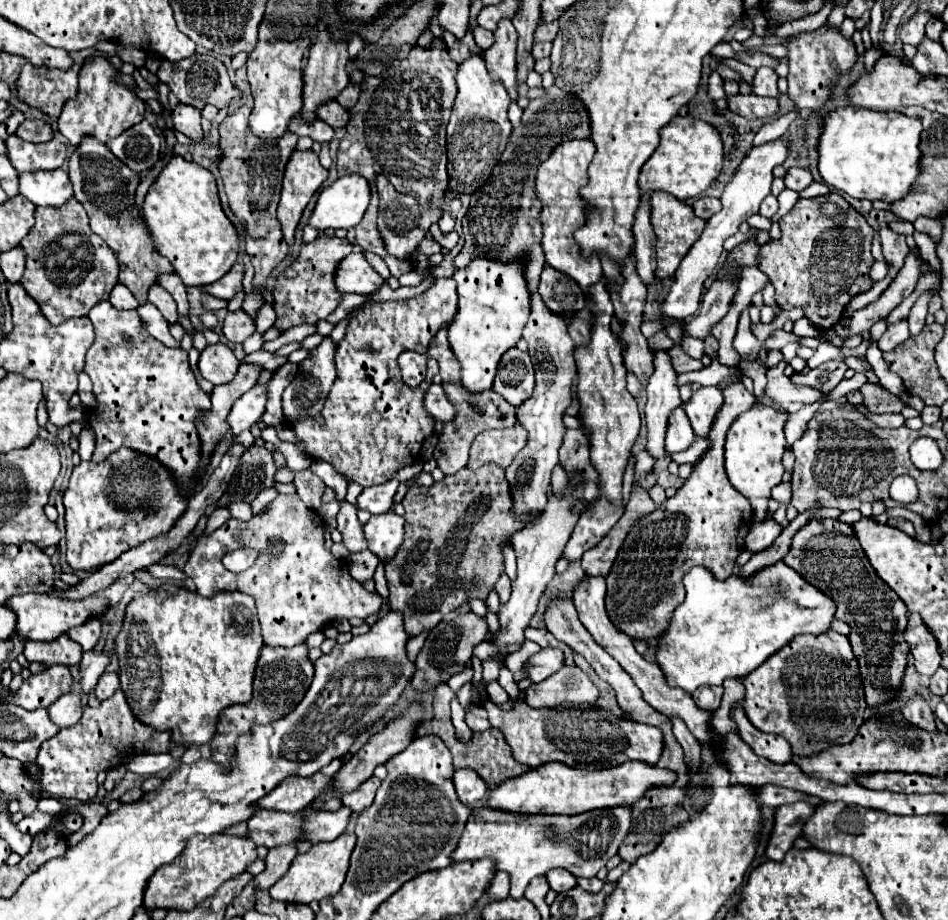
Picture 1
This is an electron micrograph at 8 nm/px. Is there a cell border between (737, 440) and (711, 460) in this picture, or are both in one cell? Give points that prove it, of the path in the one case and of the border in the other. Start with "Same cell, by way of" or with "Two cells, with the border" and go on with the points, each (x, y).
Two cells, with the border (737, 491), (730, 483), (725, 470), (725, 440), (732, 423), (738, 418), (738, 415), (745, 413), (755, 405)

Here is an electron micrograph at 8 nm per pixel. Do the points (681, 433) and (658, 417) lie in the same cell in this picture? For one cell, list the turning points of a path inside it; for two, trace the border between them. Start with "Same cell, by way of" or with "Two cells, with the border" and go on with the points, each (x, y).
Two cells, with the border (667, 454), (665, 448), (665, 438), (667, 433), (668, 419), (670, 418), (670, 413), (674, 412), (674, 409), (683, 406)

